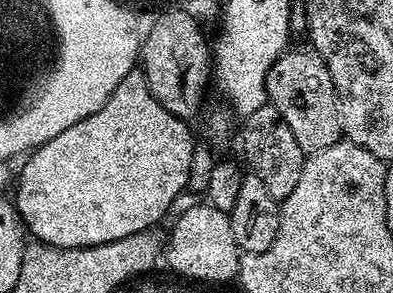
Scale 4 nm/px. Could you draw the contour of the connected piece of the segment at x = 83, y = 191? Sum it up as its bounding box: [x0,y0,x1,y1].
[16,70,196,248]

